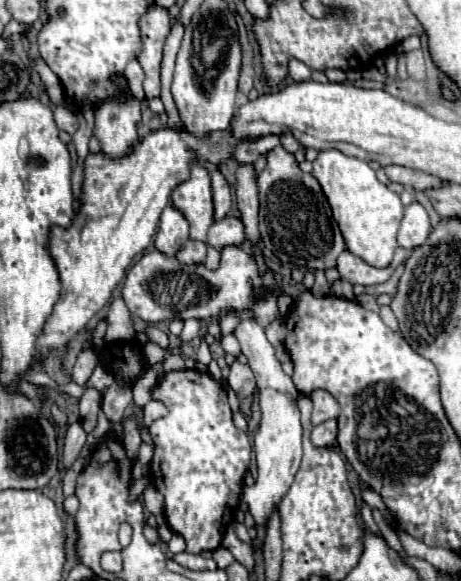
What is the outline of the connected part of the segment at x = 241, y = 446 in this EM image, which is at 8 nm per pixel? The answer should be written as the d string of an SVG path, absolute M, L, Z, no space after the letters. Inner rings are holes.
M185 369L167 373L159 385L153 387L153 399L167 405L169 413L163 419L151 423L149 431L155 443L155 455L151 461L151 481L161 487L157 489L165 497L165 517L169 527L183 535L189 553L215 551L221 545L227 525L233 521L239 497L243 491L243 477L251 459L251 443L245 431L233 425L231 407L227 403L227 393L219 381L209 373L199 369Z

